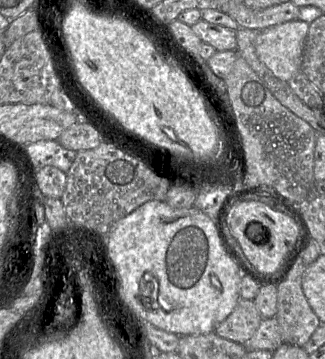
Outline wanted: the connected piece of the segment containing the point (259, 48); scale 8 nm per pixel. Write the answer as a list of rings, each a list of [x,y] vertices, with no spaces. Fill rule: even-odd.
[[[292,20],[261,30],[257,34],[256,55],[279,80],[288,82],[301,70],[309,24]]]

